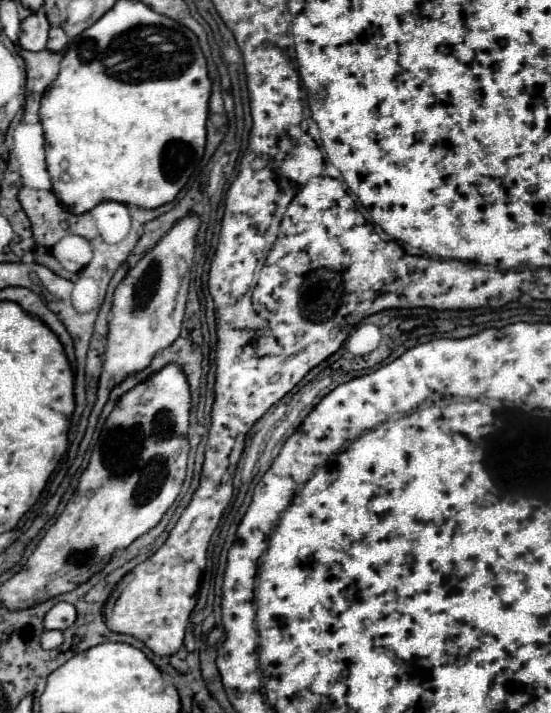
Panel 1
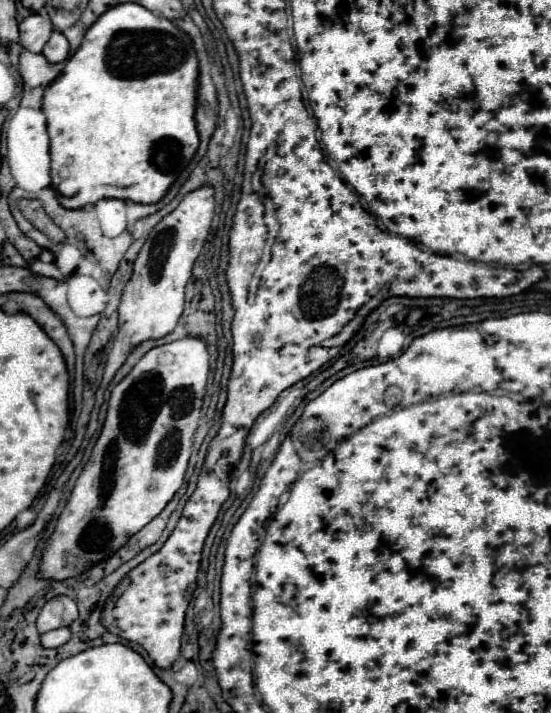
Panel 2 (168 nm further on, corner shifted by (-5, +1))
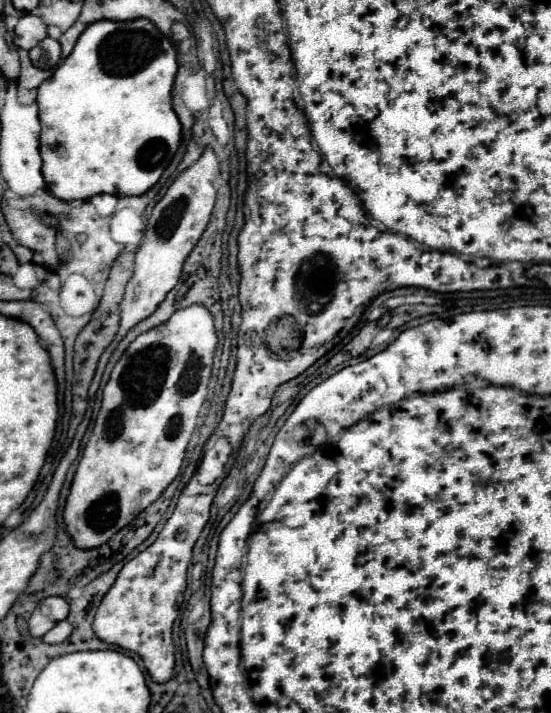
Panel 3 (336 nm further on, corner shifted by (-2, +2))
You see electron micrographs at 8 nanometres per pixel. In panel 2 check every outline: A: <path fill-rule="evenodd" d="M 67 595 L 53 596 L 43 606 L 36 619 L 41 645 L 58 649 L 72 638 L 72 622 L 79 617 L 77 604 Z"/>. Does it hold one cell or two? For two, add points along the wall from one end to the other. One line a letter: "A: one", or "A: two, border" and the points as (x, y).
A: two, border (70, 627), (66, 625), (56, 627), (40, 634)

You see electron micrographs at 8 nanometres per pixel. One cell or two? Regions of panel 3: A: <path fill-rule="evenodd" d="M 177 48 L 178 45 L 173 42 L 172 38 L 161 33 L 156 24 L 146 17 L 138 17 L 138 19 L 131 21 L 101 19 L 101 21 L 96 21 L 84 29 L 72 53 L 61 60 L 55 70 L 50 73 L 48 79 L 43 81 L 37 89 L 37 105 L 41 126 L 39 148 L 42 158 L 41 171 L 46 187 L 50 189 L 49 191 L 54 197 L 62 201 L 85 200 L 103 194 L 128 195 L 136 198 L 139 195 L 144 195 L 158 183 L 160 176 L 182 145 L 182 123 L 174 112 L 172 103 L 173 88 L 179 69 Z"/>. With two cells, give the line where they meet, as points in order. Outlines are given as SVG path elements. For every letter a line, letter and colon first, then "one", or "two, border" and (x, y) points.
A: one

